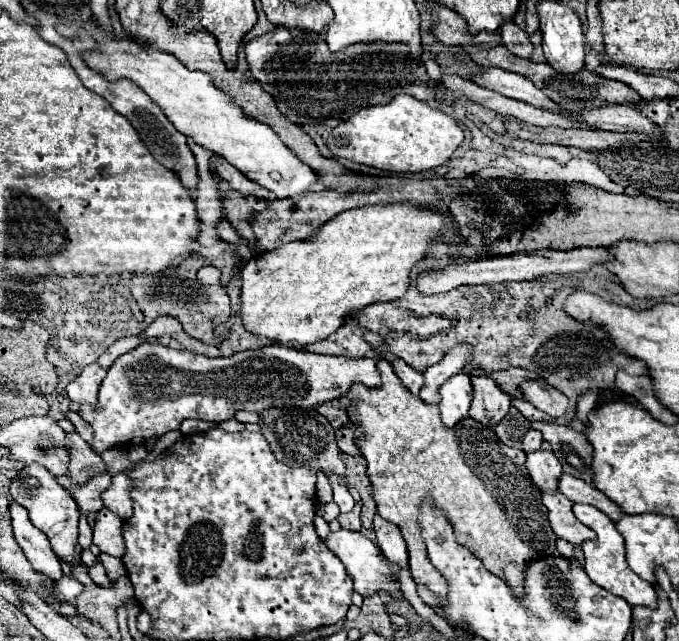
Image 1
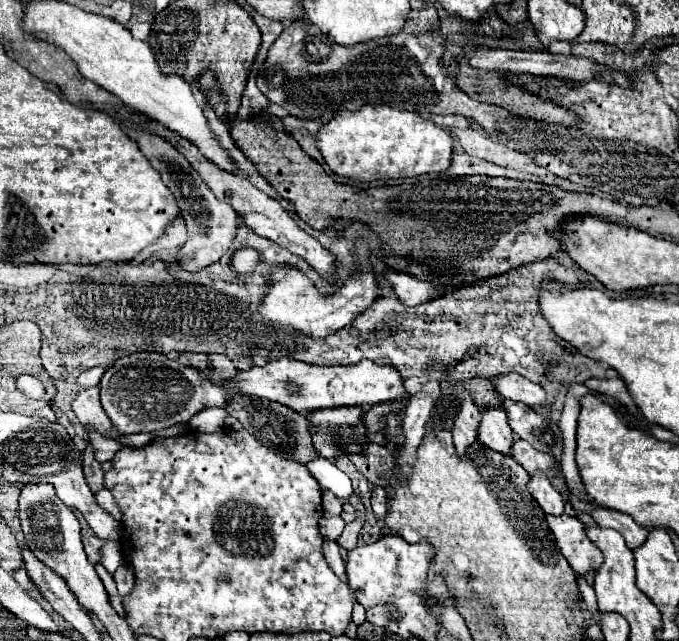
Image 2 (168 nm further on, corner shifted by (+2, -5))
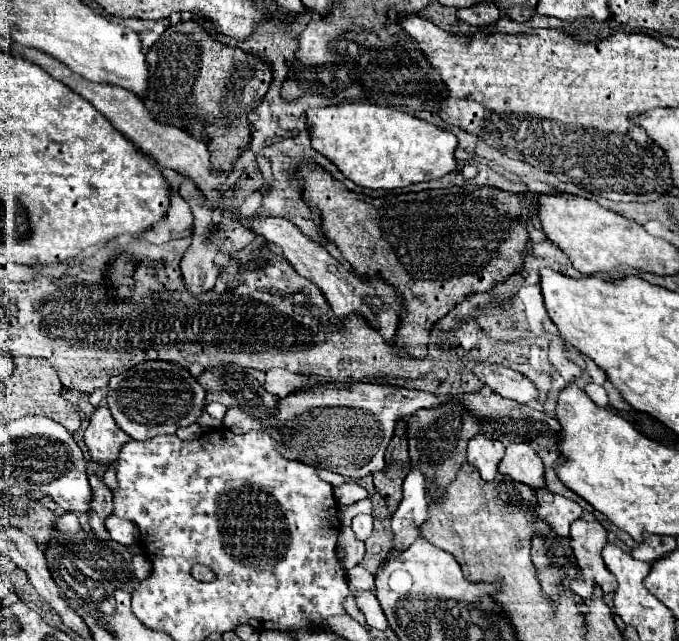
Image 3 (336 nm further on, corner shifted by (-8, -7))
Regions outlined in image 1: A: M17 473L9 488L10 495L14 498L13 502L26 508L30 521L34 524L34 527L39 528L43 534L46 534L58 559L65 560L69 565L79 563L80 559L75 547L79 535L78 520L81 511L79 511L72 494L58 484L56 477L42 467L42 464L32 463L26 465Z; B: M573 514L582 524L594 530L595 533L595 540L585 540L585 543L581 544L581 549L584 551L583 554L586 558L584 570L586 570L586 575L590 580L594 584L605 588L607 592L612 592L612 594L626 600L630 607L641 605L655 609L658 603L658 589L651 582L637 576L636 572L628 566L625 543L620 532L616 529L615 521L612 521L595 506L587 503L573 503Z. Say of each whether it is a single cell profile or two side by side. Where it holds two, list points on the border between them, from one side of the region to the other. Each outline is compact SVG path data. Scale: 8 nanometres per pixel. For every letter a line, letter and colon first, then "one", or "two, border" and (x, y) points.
A: one
B: one

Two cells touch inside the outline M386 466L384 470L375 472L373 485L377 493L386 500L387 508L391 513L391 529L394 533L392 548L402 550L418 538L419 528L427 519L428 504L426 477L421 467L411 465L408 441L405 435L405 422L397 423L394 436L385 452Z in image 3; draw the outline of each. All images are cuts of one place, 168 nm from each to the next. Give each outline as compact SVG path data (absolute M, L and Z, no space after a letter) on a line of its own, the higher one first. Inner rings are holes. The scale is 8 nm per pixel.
M405 422L397 423L394 436L385 452L386 466L384 470L375 472L373 485L377 493L386 500L391 514L398 508L403 498L403 480L410 472L411 461L408 441L405 435Z
M411 465L403 480L403 498L391 514L394 533L392 548L402 550L418 538L419 528L427 519L428 504L426 477L421 467Z

